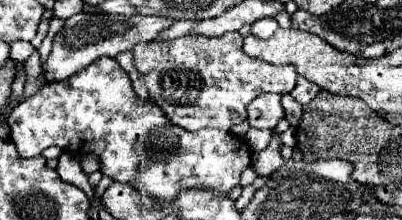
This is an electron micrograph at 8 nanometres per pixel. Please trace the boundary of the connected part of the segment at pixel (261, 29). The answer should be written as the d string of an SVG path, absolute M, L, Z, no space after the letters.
M263 19L263 21L257 21L257 25L251 27L251 33L259 39L269 39L275 31L277 31L277 21L271 21L271 19Z

